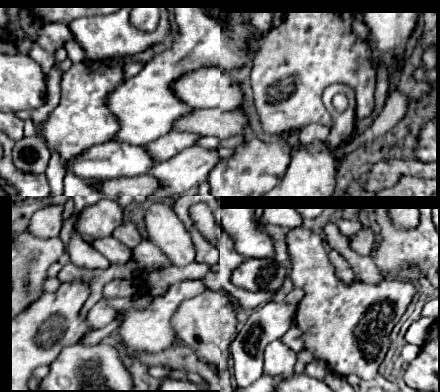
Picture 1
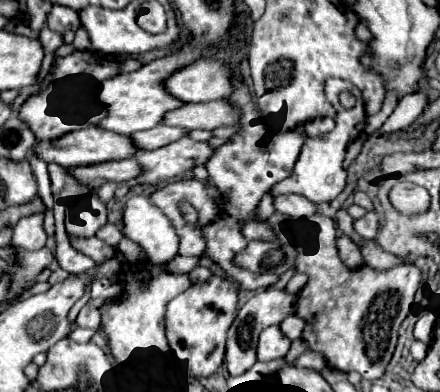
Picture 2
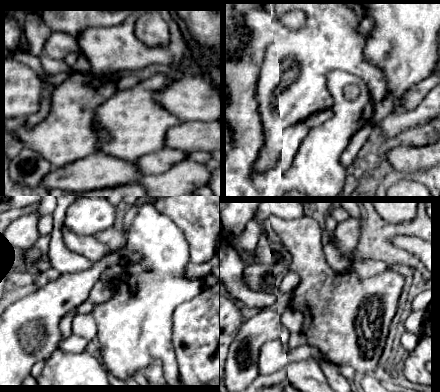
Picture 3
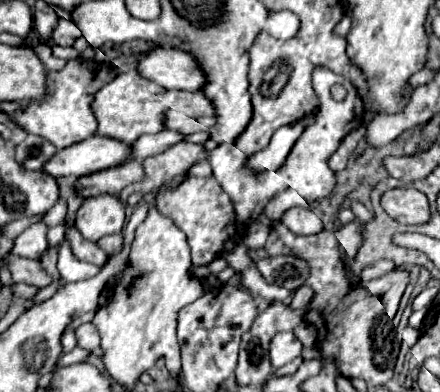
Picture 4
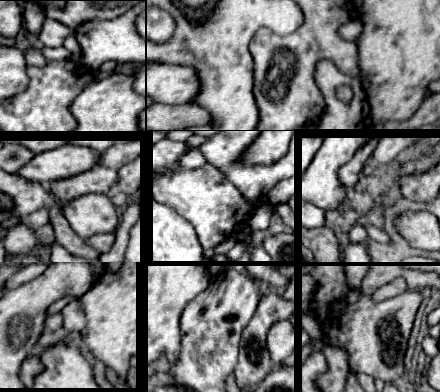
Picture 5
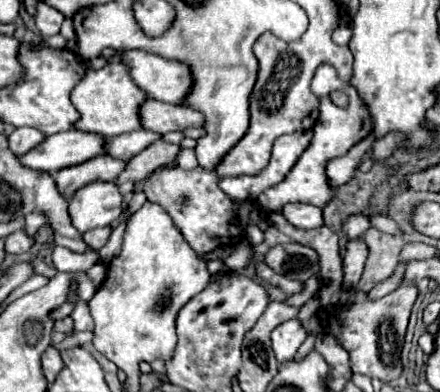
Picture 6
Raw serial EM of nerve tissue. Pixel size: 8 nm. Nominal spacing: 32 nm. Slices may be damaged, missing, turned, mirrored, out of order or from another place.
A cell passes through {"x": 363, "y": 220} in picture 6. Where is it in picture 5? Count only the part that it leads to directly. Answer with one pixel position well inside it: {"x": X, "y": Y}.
{"x": 358, "y": 233}

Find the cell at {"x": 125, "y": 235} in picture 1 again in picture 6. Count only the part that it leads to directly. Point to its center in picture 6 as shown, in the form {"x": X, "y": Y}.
{"x": 96, "y": 238}

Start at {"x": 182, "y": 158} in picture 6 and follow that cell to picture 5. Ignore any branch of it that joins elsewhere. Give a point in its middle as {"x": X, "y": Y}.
{"x": 193, "y": 160}

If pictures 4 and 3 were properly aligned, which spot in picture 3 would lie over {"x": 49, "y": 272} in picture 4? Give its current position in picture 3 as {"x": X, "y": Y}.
{"x": 39, "y": 261}

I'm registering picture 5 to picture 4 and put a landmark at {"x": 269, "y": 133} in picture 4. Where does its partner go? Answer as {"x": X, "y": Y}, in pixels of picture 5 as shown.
{"x": 287, "y": 138}

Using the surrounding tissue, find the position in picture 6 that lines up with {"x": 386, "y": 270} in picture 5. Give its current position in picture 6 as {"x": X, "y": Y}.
{"x": 386, "y": 260}

